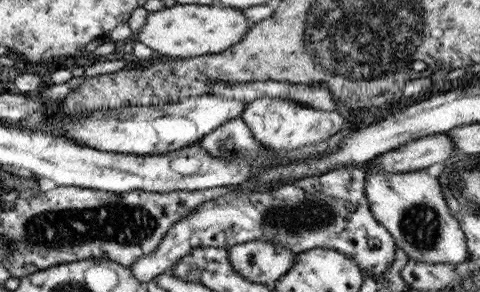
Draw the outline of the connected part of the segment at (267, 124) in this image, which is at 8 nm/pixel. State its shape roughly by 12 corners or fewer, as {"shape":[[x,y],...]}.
{"shape":[[263,97],[240,119],[267,149],[318,143],[345,124],[337,111]]}

